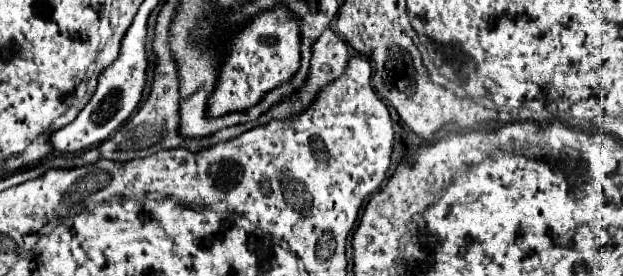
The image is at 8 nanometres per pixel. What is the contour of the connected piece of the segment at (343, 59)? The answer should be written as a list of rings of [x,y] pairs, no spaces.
[[[327,28],[327,32],[323,32],[323,36],[315,42],[313,48],[311,76],[305,88],[307,96],[303,98],[303,102],[311,100],[313,94],[319,94],[321,88],[343,76],[347,64],[349,64],[349,46],[333,30]]]

